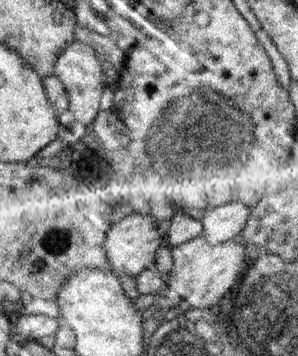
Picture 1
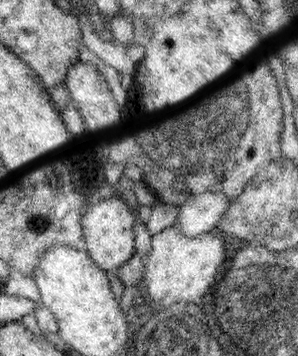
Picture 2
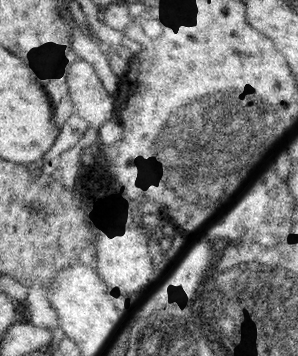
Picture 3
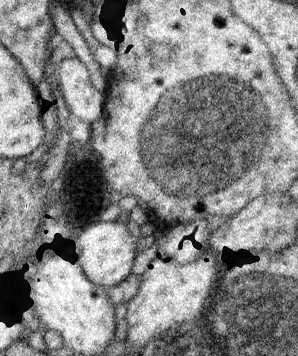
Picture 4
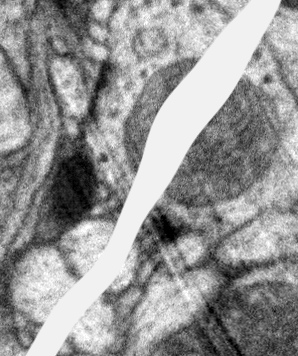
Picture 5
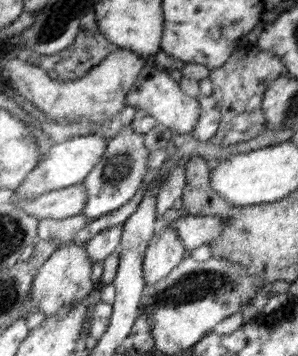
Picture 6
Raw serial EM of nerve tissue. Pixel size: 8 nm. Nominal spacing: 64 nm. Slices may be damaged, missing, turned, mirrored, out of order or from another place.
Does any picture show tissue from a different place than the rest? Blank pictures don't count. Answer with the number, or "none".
6

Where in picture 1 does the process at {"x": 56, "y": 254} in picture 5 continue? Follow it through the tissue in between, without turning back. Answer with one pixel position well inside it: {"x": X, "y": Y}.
{"x": 109, "y": 332}

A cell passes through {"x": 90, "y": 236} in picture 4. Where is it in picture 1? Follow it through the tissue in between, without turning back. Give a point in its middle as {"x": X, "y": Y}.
{"x": 132, "y": 243}

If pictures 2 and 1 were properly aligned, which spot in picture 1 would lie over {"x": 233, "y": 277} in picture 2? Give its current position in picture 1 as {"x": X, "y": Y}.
{"x": 245, "y": 286}

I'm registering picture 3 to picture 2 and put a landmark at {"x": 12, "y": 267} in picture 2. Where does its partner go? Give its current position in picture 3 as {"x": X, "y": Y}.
{"x": 37, "y": 296}

